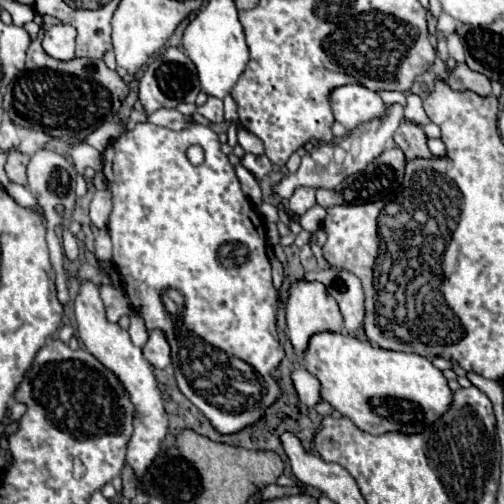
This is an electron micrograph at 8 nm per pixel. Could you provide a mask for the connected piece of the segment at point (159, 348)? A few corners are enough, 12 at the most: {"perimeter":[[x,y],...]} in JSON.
{"perimeter":[[152,330],[142,354],[154,368],[170,364],[164,332]]}

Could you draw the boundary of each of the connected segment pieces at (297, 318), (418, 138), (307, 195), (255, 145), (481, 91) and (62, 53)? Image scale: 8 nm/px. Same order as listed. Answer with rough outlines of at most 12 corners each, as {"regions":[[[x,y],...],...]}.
{"regions":[[[322,284],[290,286],[288,338],[298,354],[318,332],[342,332]],[[402,122],[394,142],[408,160],[432,158],[422,128]],[[298,188],[288,210],[302,216],[316,204],[314,188]],[[240,130],[238,144],[252,154],[264,154],[264,144],[248,130]],[[458,64],[448,86],[488,98],[490,82],[466,64]],[[56,24],[46,30],[42,47],[60,61],[76,58],[76,28]]]}

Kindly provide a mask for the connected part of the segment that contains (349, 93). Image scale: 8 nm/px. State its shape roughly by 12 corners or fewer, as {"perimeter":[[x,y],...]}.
{"perimeter":[[360,84],[334,88],[330,102],[346,130],[386,116],[376,92]]}

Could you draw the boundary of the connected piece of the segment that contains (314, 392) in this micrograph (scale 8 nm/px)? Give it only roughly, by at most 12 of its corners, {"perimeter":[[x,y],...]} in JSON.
{"perimeter":[[304,366],[292,374],[294,388],[306,406],[316,406],[320,382]]}

